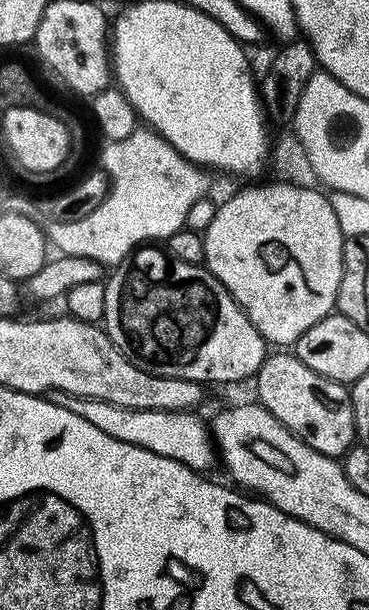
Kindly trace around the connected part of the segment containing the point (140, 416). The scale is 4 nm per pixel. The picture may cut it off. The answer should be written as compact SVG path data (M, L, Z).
M53 392L50 399L62 410L71 410L78 418L86 418L90 426L98 426L110 434L110 438L118 438L118 442L130 442L134 446L142 446L154 454L162 454L162 458L174 458L174 462L182 462L182 466L193 468L204 474L212 463L217 463L218 449L212 439L207 423L196 417L195 411L171 412L170 410L138 410L114 406L105 400L91 400L89 396L75 396L69 392Z

